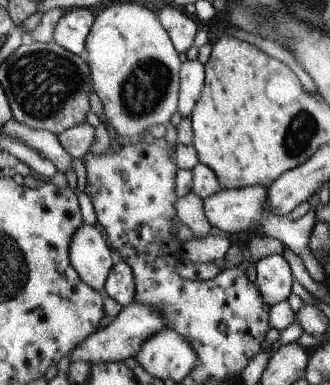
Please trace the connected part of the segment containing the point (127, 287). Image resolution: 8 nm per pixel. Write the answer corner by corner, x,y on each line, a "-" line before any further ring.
120,259
115,260
106,277
103,296
112,298
120,306
125,307
134,302
134,287
130,267

